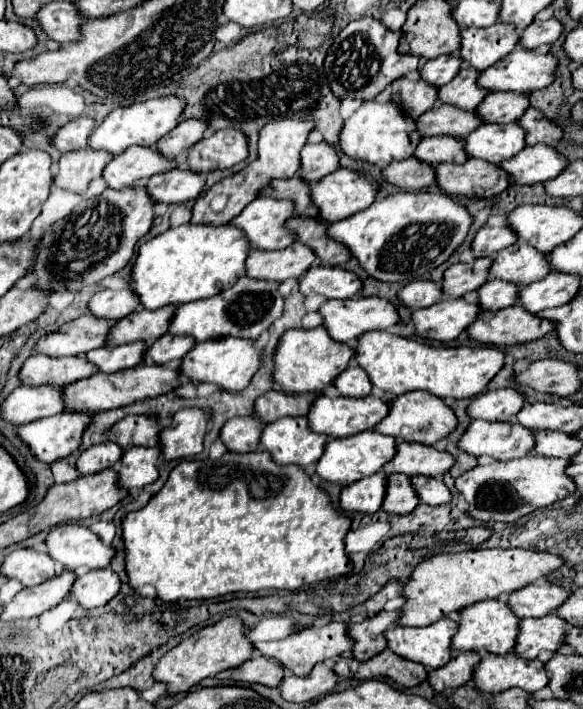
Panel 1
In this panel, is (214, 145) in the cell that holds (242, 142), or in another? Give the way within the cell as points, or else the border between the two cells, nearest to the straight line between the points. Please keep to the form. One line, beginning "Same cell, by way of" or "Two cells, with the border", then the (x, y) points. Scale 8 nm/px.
Same cell, by way of (224, 149)

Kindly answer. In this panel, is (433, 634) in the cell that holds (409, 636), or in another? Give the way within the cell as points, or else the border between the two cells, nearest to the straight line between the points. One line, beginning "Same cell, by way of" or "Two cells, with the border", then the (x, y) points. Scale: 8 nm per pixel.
Same cell, by way of (424, 634)

